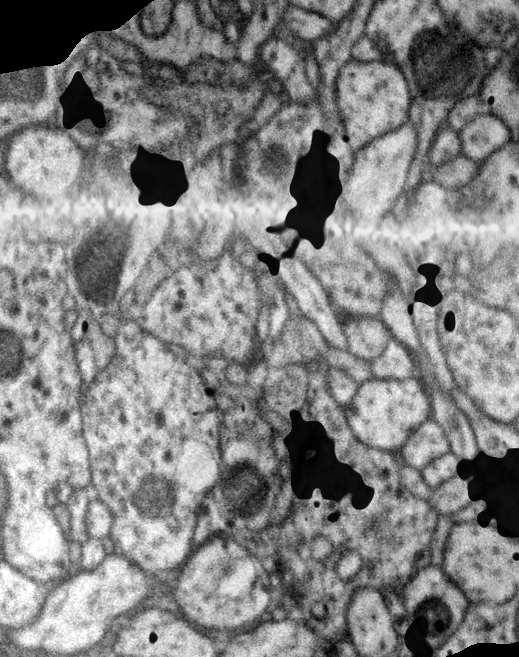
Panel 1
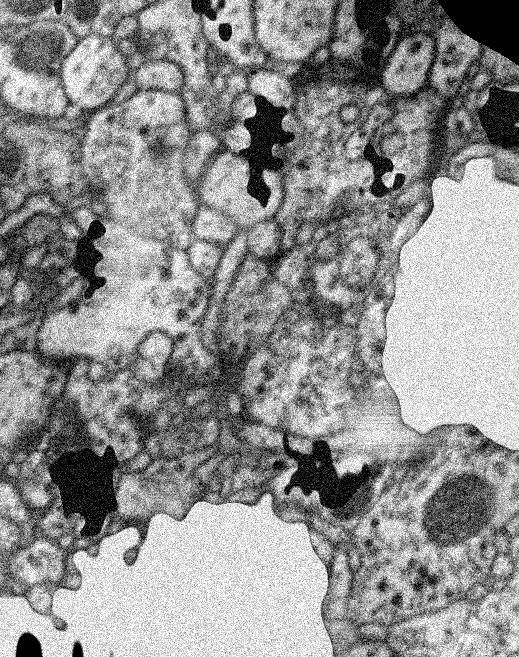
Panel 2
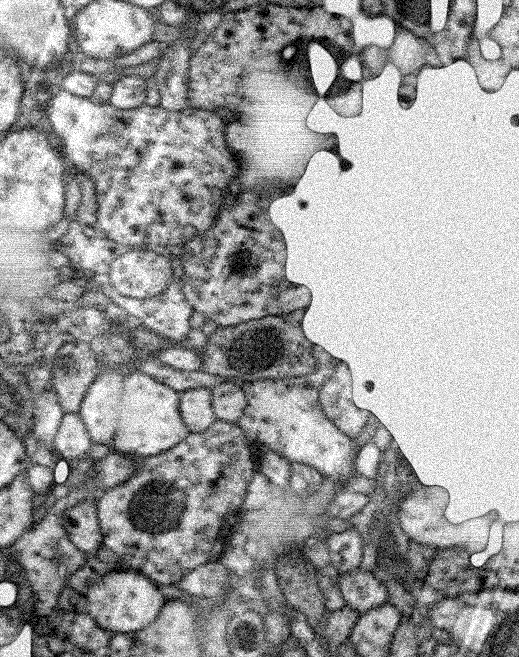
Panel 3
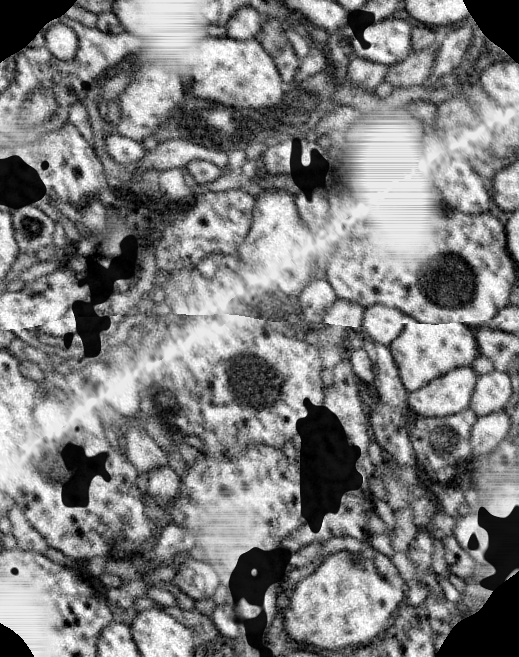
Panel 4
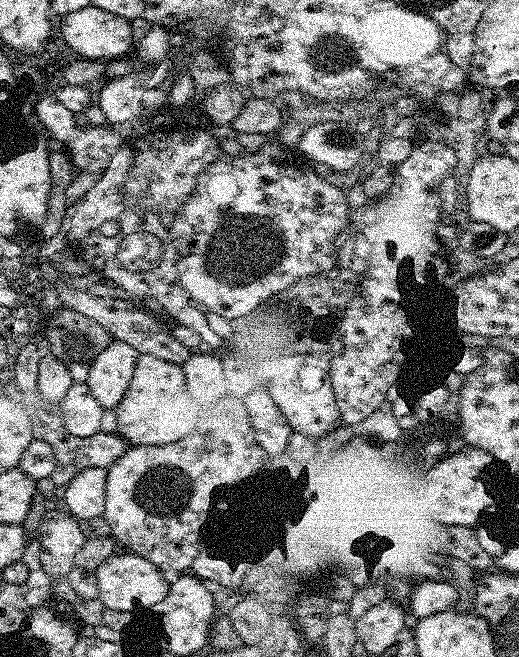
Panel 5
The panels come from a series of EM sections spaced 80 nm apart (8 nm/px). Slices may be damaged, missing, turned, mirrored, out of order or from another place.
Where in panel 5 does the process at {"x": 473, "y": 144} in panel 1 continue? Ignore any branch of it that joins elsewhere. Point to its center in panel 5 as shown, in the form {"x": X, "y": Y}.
{"x": 382, "y": 625}

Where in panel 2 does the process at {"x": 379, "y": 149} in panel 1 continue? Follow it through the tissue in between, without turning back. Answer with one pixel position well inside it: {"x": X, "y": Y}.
{"x": 161, "y": 292}

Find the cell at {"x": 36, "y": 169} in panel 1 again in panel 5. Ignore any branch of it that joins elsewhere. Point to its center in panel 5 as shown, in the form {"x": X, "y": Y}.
{"x": 499, "y": 193}

